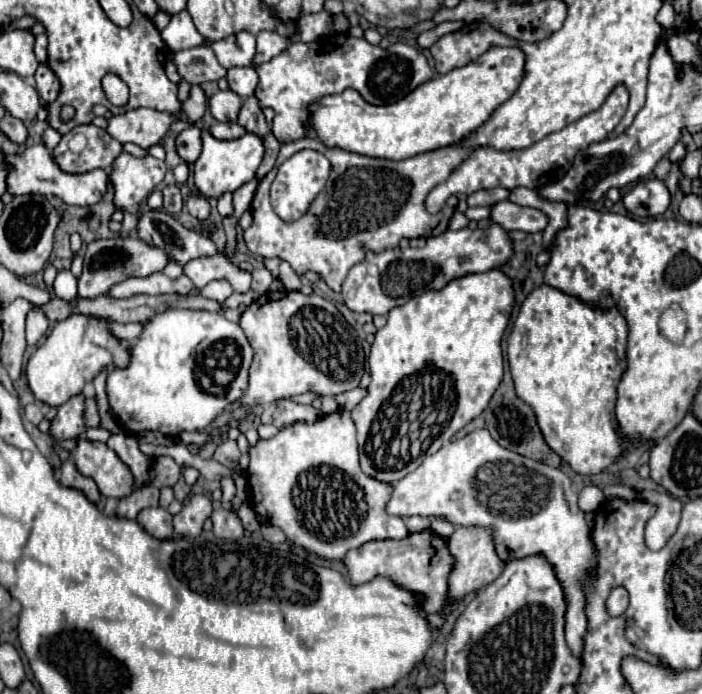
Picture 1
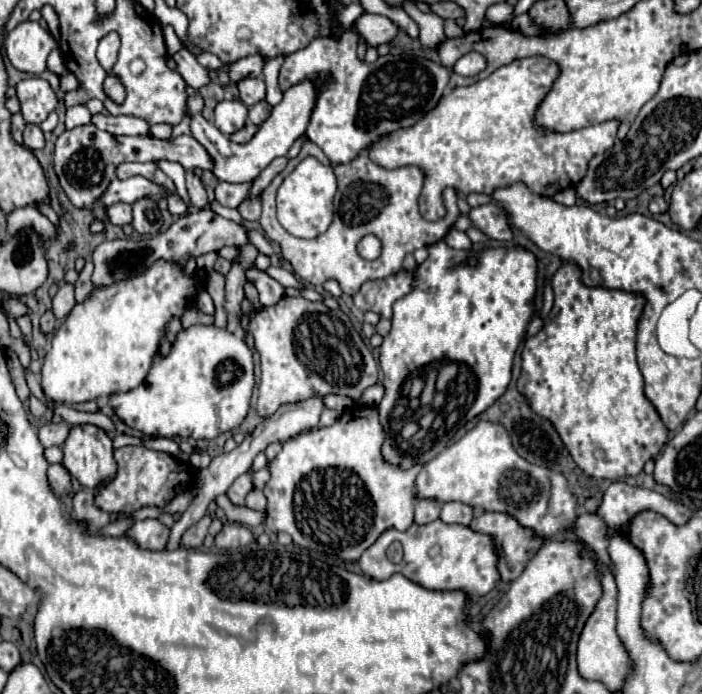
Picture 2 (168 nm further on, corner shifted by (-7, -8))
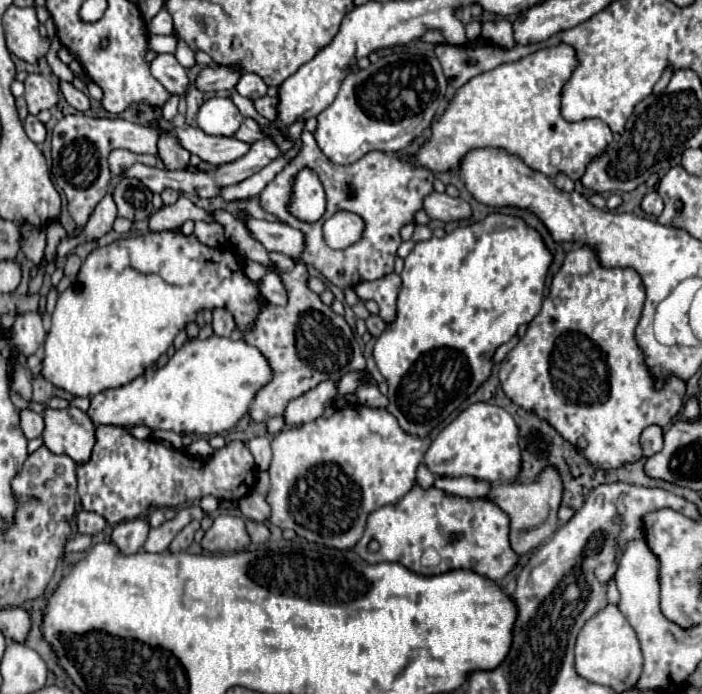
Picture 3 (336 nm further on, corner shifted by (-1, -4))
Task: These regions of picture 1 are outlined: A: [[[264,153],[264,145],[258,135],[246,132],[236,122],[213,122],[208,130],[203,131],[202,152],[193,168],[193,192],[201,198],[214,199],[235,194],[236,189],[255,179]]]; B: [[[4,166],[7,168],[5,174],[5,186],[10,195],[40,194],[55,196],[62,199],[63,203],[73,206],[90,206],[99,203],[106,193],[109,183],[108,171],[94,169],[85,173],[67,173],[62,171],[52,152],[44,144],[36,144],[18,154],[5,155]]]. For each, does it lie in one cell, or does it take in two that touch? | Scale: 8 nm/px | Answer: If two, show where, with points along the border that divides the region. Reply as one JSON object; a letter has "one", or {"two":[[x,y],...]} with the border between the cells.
{"A":{"two":[[208,130],[209,134],[220,140],[237,138],[247,132]]},"B":"one"}

